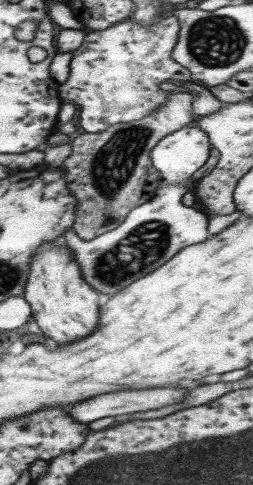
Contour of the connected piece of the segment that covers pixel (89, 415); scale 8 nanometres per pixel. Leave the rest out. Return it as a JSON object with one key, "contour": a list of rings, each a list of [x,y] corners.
{"contour":[[[162,387],[162,389],[144,389],[144,391],[120,391],[120,393],[104,393],[98,397],[90,397],[82,403],[76,403],[68,409],[68,415],[86,425],[102,419],[102,417],[116,417],[136,411],[150,411],[160,409],[166,405],[180,403],[186,395],[182,387]]]}

